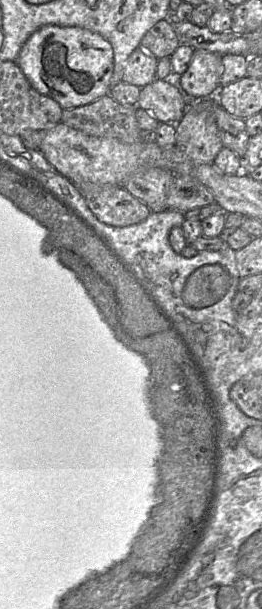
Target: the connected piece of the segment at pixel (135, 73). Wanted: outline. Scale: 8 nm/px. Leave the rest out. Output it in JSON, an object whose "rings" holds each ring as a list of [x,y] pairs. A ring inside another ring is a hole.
{"rings":[[[140,46],[127,60],[122,81],[143,88],[156,79],[158,59],[147,53]]]}

